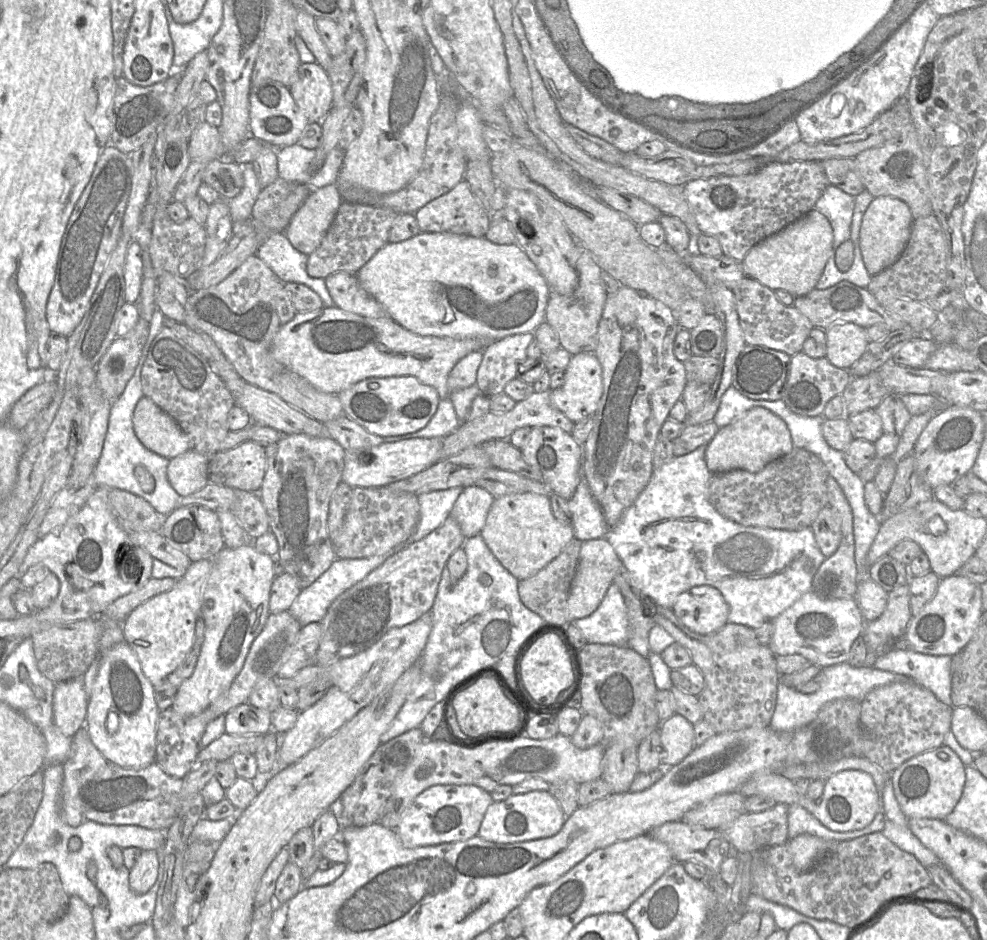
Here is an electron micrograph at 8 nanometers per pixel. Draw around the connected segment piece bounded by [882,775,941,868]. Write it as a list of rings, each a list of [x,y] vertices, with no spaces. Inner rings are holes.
[[[891,775],[882,790],[882,807],[887,819],[882,831],[885,837],[901,850],[914,855],[925,868],[941,864],[936,854],[923,845],[910,830],[908,818],[895,797]]]

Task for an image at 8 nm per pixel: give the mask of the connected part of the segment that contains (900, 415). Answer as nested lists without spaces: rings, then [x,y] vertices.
[[[896,394],[887,395],[874,410],[882,421],[884,434],[900,436],[912,417]]]

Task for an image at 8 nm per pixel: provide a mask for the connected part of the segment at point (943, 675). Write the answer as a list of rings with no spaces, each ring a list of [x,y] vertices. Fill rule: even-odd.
[[[910,648],[907,656],[914,672],[905,676],[930,690],[944,704],[952,706],[952,656],[929,655]]]

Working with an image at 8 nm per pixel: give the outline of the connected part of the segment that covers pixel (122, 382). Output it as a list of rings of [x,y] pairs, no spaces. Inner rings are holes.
[[[155,273],[154,277],[145,280],[143,291],[140,297],[138,296],[137,308],[139,310],[139,319],[135,327],[125,336],[117,336],[95,367],[96,384],[111,403],[114,403],[119,398],[127,382],[133,376],[147,341],[150,321],[156,309]]]

